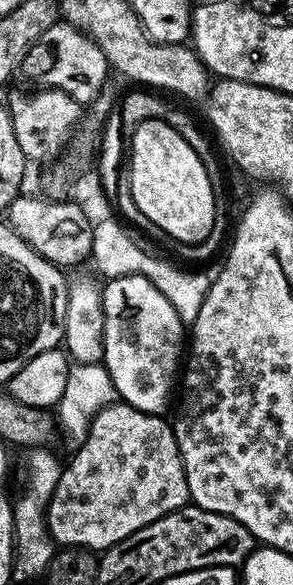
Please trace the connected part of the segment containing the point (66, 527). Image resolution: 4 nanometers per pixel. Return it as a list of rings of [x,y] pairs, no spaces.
[[[111,402],[99,409],[95,413],[91,427],[87,430],[87,437],[82,444],[78,445],[75,457],[71,460],[71,465],[64,467],[59,474],[59,486],[55,489],[55,495],[51,497],[51,503],[47,505],[46,523],[49,525],[49,536],[56,545],[70,546],[72,548],[85,548],[88,550],[106,550],[119,544],[125,538],[129,538],[137,530],[149,526],[155,520],[163,516],[168,516],[170,512],[184,507],[188,503],[187,475],[183,469],[183,459],[179,453],[179,443],[175,437],[175,429],[170,423],[163,421],[162,415],[153,412],[142,412],[137,410],[132,404],[122,402]]]

